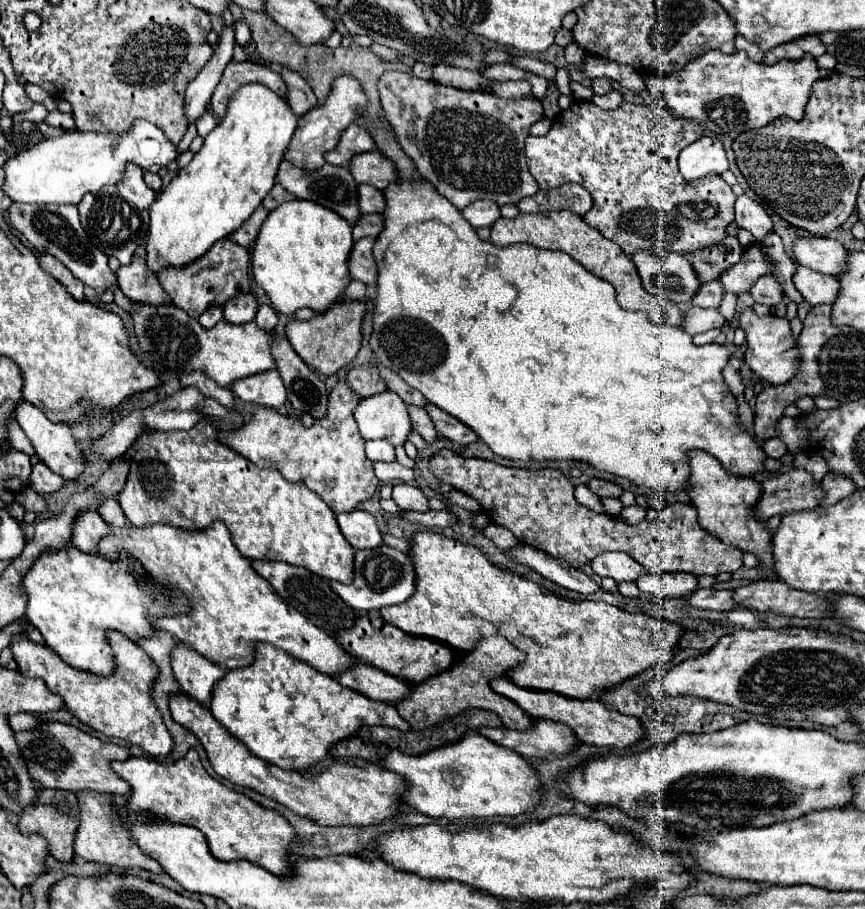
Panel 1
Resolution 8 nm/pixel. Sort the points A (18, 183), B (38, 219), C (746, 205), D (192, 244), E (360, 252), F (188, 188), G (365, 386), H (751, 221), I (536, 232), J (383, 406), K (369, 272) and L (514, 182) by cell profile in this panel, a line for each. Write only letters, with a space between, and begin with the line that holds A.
A
B
C H
D F
E K
G
I
J
L

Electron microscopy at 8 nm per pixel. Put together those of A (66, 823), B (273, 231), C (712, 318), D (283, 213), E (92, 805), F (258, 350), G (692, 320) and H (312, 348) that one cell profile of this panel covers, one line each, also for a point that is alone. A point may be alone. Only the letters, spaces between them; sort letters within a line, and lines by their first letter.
A
B D
C G
E
F
H

